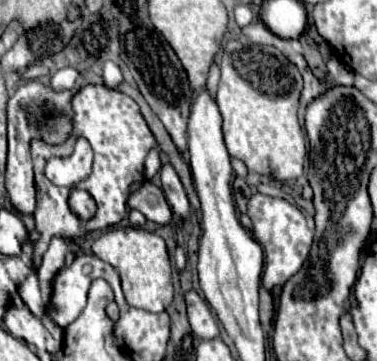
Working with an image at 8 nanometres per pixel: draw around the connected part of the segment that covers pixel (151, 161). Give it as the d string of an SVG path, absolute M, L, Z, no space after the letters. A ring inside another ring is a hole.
M153 148L145 158L145 178L151 180L159 172L159 168L161 168L161 156L159 156L159 150Z

